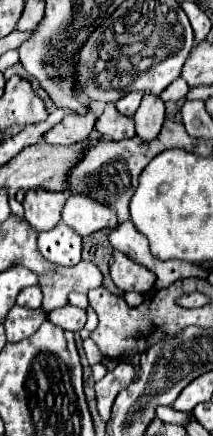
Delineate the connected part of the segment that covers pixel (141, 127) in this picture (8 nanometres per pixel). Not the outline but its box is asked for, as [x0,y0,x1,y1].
[134,91,164,141]

